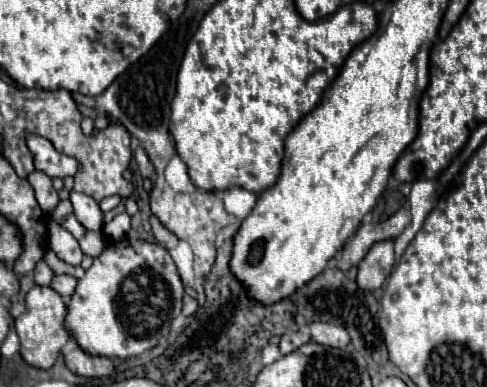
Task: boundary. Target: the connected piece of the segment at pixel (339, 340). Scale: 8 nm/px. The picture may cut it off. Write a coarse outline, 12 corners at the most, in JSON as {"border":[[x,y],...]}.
{"border":[[309,325],[319,345],[345,349],[349,333],[339,325]]}

